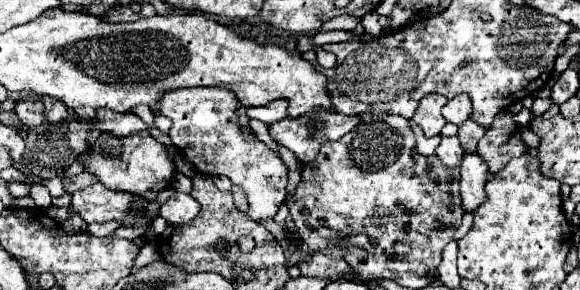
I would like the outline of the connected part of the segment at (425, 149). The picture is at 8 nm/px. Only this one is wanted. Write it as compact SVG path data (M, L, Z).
M412 125L412 129L414 129L414 133L416 133L416 149L418 149L422 155L432 155L434 149L438 147L438 143L440 143L440 135L428 139L428 137L422 133L420 125Z

